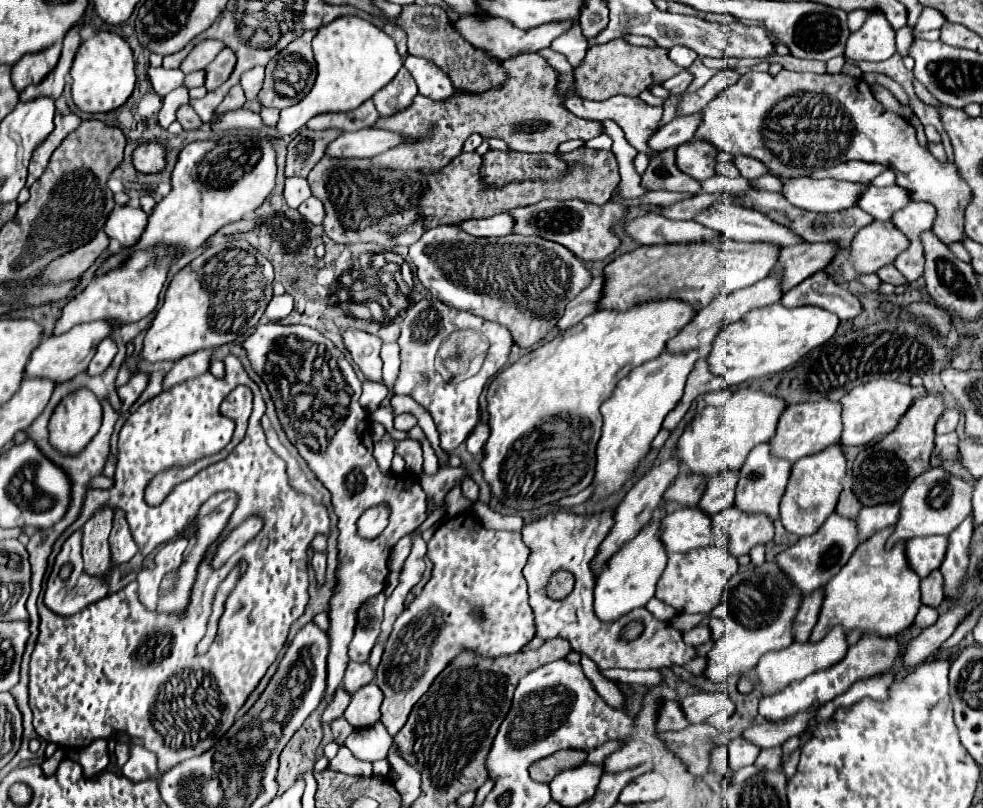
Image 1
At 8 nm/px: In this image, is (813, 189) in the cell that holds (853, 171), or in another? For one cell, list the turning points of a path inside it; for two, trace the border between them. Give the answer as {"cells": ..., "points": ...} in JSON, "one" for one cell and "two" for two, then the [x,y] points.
{"cells":"two","points":[[811,176],[815,179],[833,178],[836,180],[847,180],[849,181],[849,183],[872,183]]}

